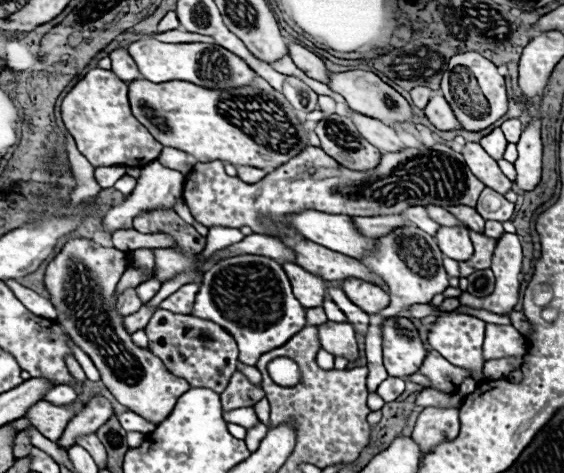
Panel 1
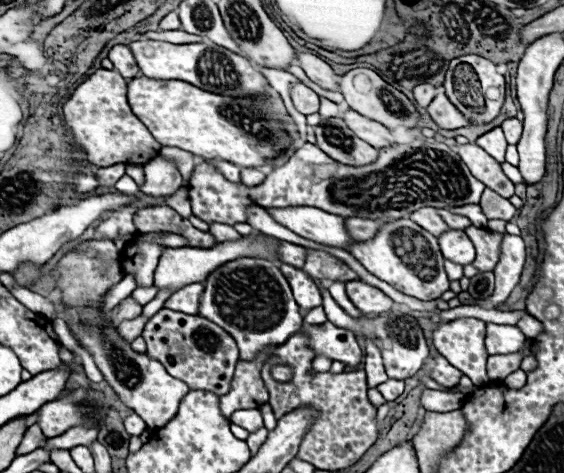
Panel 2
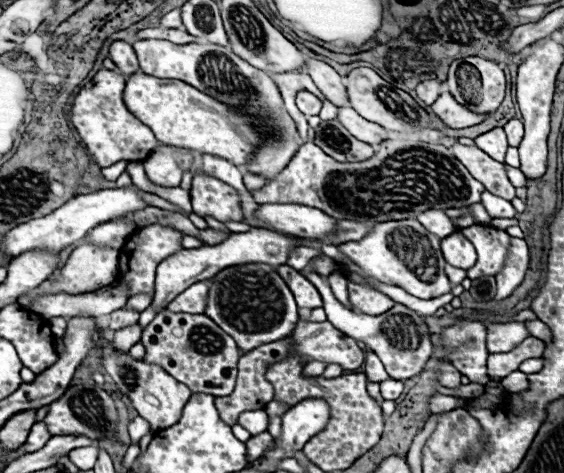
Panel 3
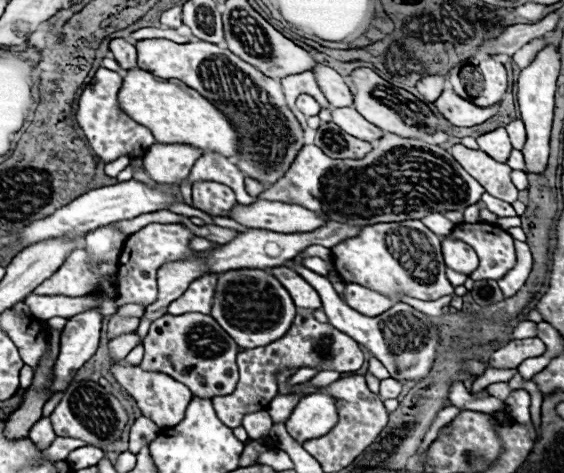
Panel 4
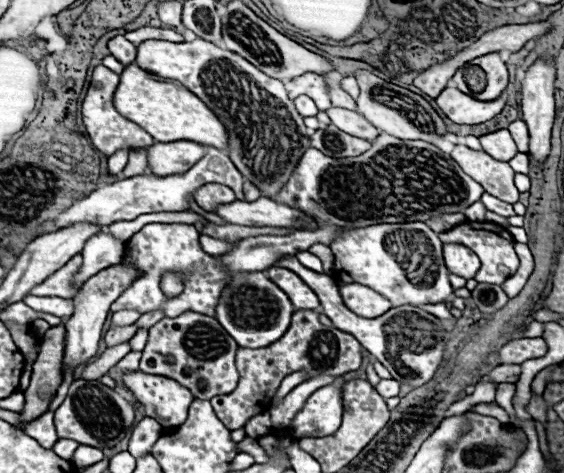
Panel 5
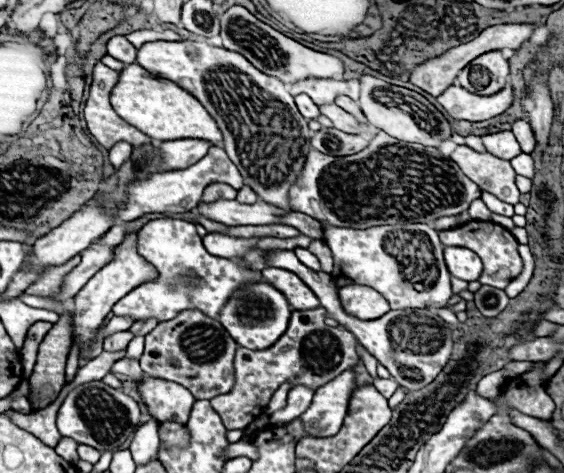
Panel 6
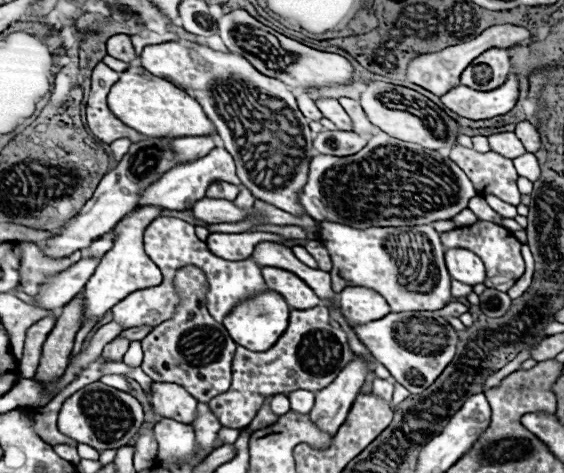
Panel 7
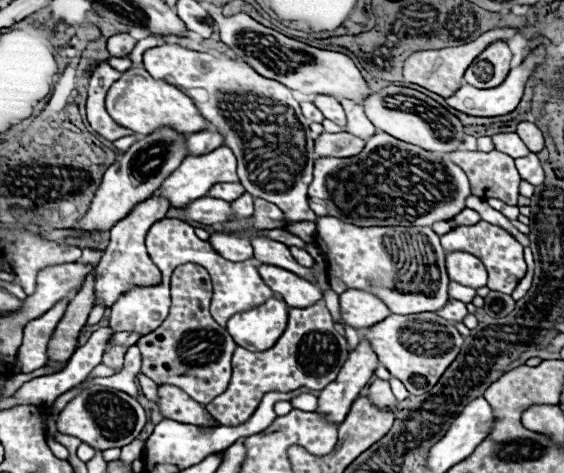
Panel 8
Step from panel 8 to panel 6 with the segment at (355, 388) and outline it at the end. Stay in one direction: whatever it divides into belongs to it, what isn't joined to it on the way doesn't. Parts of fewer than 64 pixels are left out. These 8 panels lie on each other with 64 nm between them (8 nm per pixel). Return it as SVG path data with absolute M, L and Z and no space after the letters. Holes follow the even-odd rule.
M346 370L336 376L336 380L330 380L328 384L320 386L308 410L300 416L304 430L318 438L334 436L342 426L342 420L348 410L348 396L354 388L356 382L352 370Z

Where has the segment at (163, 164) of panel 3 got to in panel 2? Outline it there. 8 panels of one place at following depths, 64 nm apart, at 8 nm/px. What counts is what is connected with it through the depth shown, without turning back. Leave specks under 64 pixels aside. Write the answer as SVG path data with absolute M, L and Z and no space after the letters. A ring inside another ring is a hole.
M160 156L152 158L148 164L144 164L144 184L140 186L140 192L152 198L164 198L172 196L176 188L184 184L180 172L174 164L162 160Z

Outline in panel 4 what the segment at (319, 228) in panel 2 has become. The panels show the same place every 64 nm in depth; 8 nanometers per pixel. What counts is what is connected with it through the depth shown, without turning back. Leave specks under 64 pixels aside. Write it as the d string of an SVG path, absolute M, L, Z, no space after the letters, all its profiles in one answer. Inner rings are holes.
M256 200L252 206L236 206L230 212L230 218L244 224L246 228L266 228L272 232L314 232L322 228L324 220L320 214L298 206L298 204L284 204L284 202L270 202L270 200Z

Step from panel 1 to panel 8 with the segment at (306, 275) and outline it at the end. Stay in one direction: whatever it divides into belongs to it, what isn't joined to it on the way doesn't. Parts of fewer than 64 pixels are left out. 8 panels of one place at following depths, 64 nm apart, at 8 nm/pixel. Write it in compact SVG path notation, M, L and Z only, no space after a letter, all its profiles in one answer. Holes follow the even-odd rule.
M260 264L258 272L264 278L264 282L272 288L272 292L280 294L282 300L290 308L312 306L322 298L318 286L314 282L300 278L294 272L288 272L284 268L276 268L276 266L268 266L268 264Z

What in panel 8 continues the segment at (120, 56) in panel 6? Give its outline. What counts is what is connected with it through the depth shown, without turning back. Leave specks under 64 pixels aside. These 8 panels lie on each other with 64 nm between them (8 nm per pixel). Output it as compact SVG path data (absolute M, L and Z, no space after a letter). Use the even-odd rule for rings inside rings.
M114 34L108 38L108 50L110 50L110 56L116 56L116 58L128 58L132 48L134 48L136 40L130 36L130 34Z

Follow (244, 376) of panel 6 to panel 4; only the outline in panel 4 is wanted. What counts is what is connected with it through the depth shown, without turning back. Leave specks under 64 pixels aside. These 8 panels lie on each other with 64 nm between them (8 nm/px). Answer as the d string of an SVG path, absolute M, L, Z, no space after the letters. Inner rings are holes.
M296 316L292 328L276 342L252 350L242 350L238 354L238 368L240 368L240 380L232 394L228 396L216 396L212 398L214 410L218 418L230 426L236 428L242 424L244 414L248 412L260 412L266 410L270 400L278 394L278 386L274 380L274 374L280 368L302 368L302 366L316 366L320 370L338 370L338 372L356 372L364 362L364 354L360 346L346 336L344 332L332 328L332 324L322 324L314 320L312 316Z

